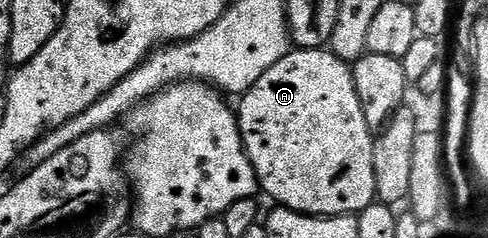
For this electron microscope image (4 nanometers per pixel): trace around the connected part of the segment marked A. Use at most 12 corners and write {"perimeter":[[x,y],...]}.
{"perimeter":[[290,51],[239,98],[277,206],[359,215],[373,130],[349,62]]}

